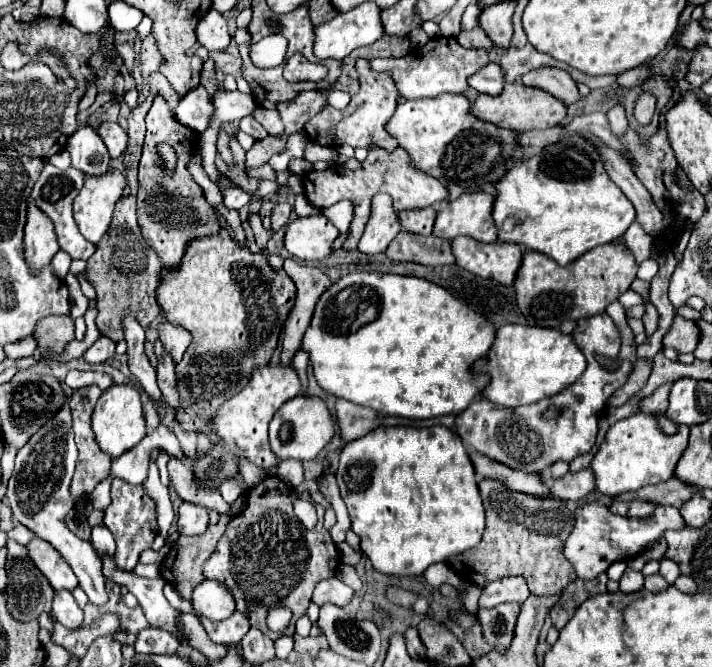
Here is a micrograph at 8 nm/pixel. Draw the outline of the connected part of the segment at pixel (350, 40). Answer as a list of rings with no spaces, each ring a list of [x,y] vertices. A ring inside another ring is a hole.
[[[364,3],[358,5],[356,9],[348,11],[348,13],[340,13],[334,19],[314,27],[314,55],[318,59],[344,59],[350,51],[364,47],[364,45],[372,45],[374,41],[378,41],[384,35],[384,27],[380,23],[380,9],[374,3]]]

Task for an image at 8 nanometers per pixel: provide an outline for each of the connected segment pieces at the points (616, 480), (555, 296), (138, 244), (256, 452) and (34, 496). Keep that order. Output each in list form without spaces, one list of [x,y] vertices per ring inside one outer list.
[[[632,415],[622,421],[616,421],[608,433],[604,443],[598,447],[590,467],[596,477],[596,489],[604,495],[616,497],[624,491],[638,491],[644,485],[656,485],[662,481],[668,481],[674,475],[674,467],[684,453],[684,447],[688,443],[690,429],[684,425],[678,425],[676,435],[664,435],[654,415]]]
[[[622,243],[594,247],[566,267],[552,263],[552,259],[548,259],[546,255],[526,249],[522,255],[522,265],[514,279],[516,303],[528,325],[558,327],[568,319],[578,321],[582,317],[602,313],[612,301],[616,301],[624,291],[630,289],[636,271],[638,265],[634,261],[634,255]]]
[[[124,195],[116,203],[116,211],[110,223],[110,229],[96,245],[96,253],[88,259],[86,277],[96,289],[98,299],[98,317],[96,325],[102,335],[116,341],[122,337],[120,319],[124,315],[136,315],[142,327],[148,327],[160,315],[160,307],[156,303],[156,287],[160,283],[162,263],[158,255],[146,245],[138,221],[136,221],[136,197]]]
[[[266,365],[262,369],[256,369],[250,377],[250,383],[238,395],[228,399],[212,417],[210,431],[218,437],[218,441],[210,443],[210,449],[204,451],[194,461],[192,471],[200,479],[198,485],[218,489],[220,481],[226,481],[228,477],[240,479],[238,459],[248,459],[262,469],[272,467],[272,463],[276,463],[276,457],[272,455],[272,451],[268,451],[268,423],[272,421],[280,405],[296,397],[298,393],[300,393],[300,379],[292,367]]]
[[[68,401],[60,407],[58,413],[54,413],[32,437],[30,441],[18,451],[16,455],[16,469],[14,475],[8,481],[8,503],[12,507],[14,519],[26,525],[32,533],[36,533],[40,539],[54,545],[54,549],[68,561],[74,575],[78,577],[80,587],[90,597],[92,605],[102,605],[108,601],[106,589],[104,589],[104,575],[102,575],[102,561],[96,555],[94,547],[76,537],[68,525],[66,515],[72,511],[72,497],[68,495],[68,487],[74,475],[74,463],[76,463],[78,451],[74,445],[74,433],[72,433],[72,415]]]

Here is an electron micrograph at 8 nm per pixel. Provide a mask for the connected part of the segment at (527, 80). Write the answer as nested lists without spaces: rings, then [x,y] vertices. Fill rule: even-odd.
[[[544,67],[544,69],[530,71],[530,73],[522,75],[522,83],[544,89],[546,93],[554,95],[556,99],[560,99],[564,103],[576,103],[580,99],[580,93],[578,93],[574,79],[562,69]]]

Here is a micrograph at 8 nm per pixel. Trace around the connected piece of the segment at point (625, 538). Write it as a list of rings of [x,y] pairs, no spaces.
[[[592,501],[578,509],[576,513],[576,527],[568,537],[564,553],[568,561],[576,567],[576,575],[580,579],[594,579],[596,575],[604,573],[614,561],[626,561],[642,553],[646,545],[660,539],[660,535],[668,529],[684,529],[686,523],[676,507],[656,507],[654,515],[644,519],[628,519],[610,513],[602,503]]]

